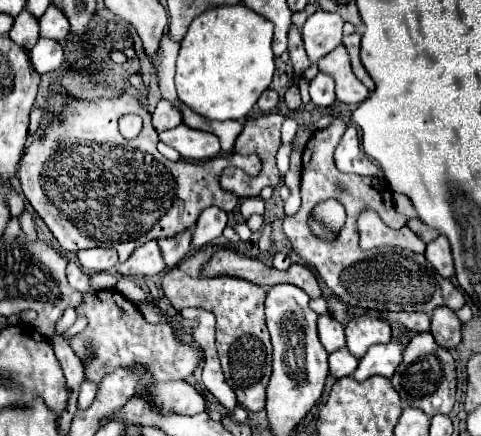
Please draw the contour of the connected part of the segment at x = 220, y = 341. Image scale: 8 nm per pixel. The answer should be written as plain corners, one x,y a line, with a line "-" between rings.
210,244
206,250
200,248
188,258
184,258
178,266
166,272
166,276
162,278
162,290
178,312
184,308
204,308
216,316
216,350
226,382
234,390
236,400
242,408
258,412
264,408
264,390
272,372
272,344
264,322
266,290
252,282
228,276
204,278
200,274
200,266
208,262
208,256
218,248
222,246

